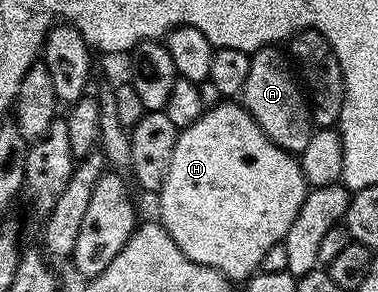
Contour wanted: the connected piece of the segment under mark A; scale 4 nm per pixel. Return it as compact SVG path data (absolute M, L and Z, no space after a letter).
M267 47L250 54L248 79L240 94L240 104L249 111L252 119L256 119L260 131L264 131L276 147L285 153L300 155L304 147L308 147L312 132L310 106L287 54L283 50L282 54L280 50L278 47Z

